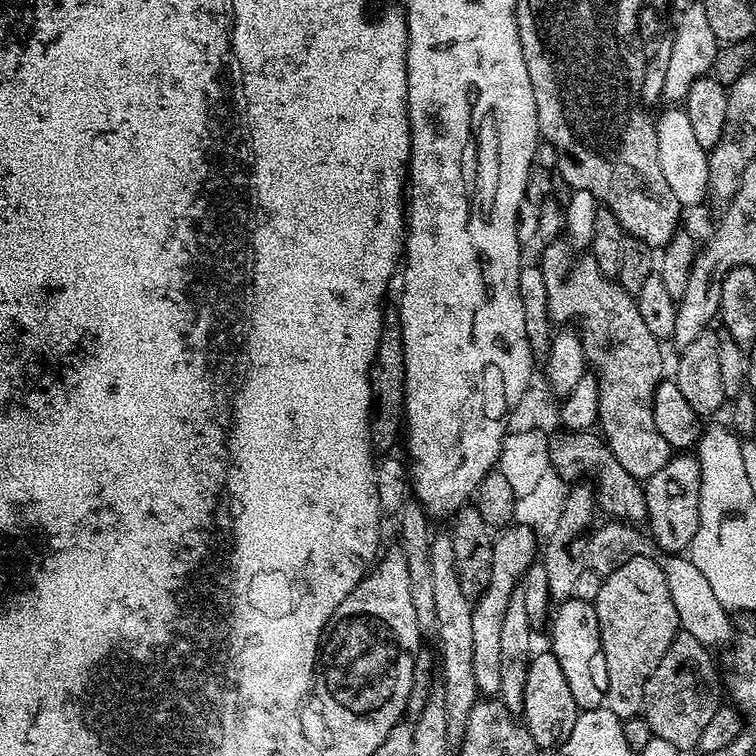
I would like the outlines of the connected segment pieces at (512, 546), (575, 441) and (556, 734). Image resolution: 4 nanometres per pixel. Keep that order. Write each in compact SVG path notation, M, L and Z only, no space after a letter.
M519 522L505 527L493 539L494 562L490 566L490 580L486 590L472 606L472 629L474 641L474 682L477 693L492 698L499 693L502 664L502 617L506 614L506 605L513 593L518 590L524 571L538 556L538 535L530 525Z
M560 430L557 436L553 435L549 439L549 462L551 471L556 472L559 480L580 482L585 478L591 478L596 489L596 503L603 515L605 512L605 517L613 521L627 521L635 526L643 525L647 521L648 511L643 483L635 480L616 461L614 454L604 443L603 435L592 430L582 432Z
M551 650L539 652L537 651L528 661L522 723L528 729L530 738L534 738L537 749L555 750L562 742L566 742L566 738L570 738L578 709L574 702L574 694L570 694L566 676L562 674L562 666L558 666L556 655Z

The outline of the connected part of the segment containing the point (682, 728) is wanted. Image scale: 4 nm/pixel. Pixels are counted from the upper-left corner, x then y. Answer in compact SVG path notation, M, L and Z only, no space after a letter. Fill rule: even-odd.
M683 630L677 631L670 650L662 654L662 662L658 662L644 687L642 715L648 729L653 736L662 738L662 742L670 742L681 754L688 754L699 745L702 730L706 730L714 710L722 707L722 677L711 654L710 648L698 639Z

